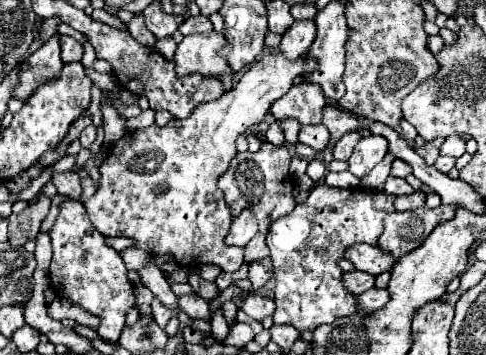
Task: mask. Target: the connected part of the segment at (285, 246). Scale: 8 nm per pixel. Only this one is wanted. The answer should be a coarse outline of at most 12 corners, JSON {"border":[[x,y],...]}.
{"border":[[317,185],[267,233],[273,325],[355,313],[341,259],[395,195]]}

